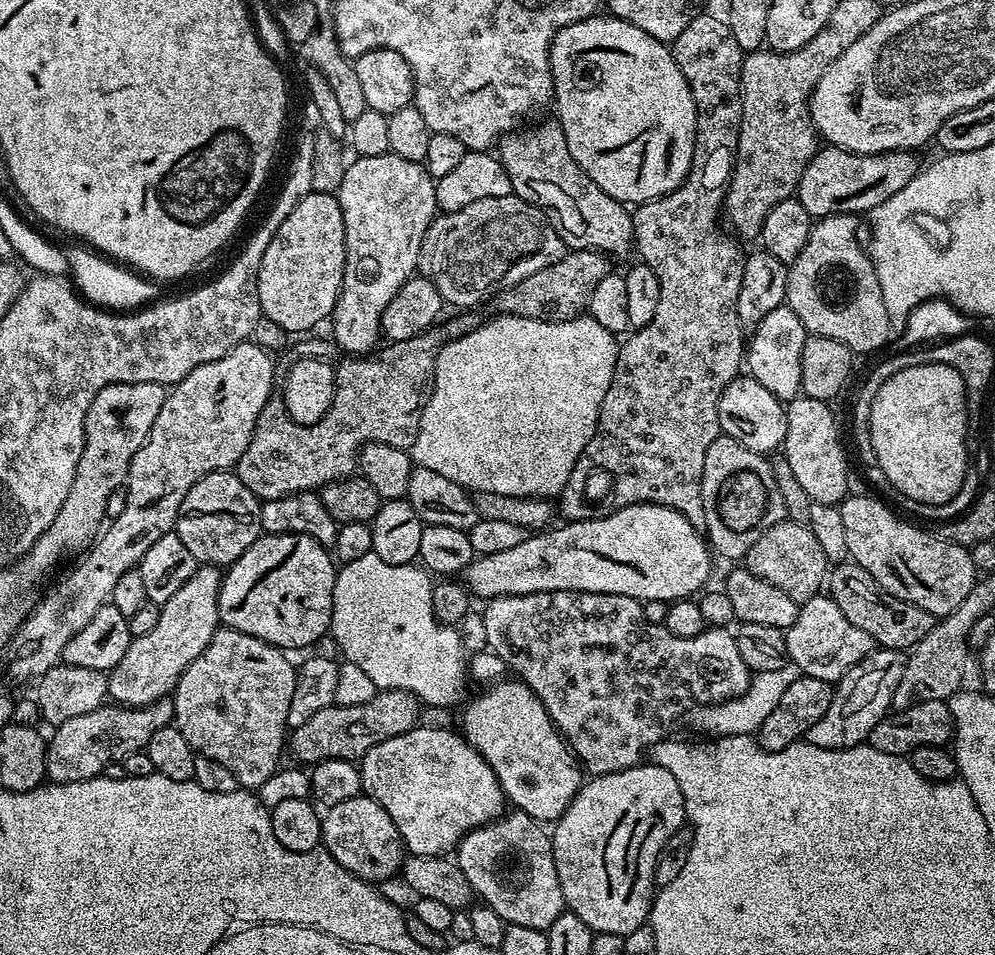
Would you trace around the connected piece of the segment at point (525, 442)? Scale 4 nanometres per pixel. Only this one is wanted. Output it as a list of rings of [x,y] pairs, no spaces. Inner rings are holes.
[[[581,314],[575,320],[562,322],[546,322],[531,320],[521,316],[497,315],[496,320],[481,323],[480,327],[450,341],[436,355],[436,370],[430,381],[432,393],[428,395],[428,405],[422,414],[422,422],[416,431],[416,440],[412,443],[410,455],[419,467],[434,470],[434,474],[442,474],[450,478],[450,482],[458,482],[473,493],[489,492],[490,494],[510,494],[514,498],[527,496],[543,496],[545,498],[559,497],[560,491],[570,478],[570,470],[574,470],[574,462],[586,450],[590,438],[596,429],[596,423],[602,410],[602,398],[606,398],[606,390],[610,390],[610,382],[614,378],[616,358],[618,355],[618,340],[613,332],[598,326],[592,317]]]

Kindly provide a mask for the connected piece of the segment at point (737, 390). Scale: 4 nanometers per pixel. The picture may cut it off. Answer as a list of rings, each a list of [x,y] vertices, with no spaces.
[[[751,374],[734,377],[726,386],[726,390],[722,390],[722,398],[716,405],[723,435],[734,438],[742,446],[761,454],[775,453],[783,445],[787,434],[785,405]]]

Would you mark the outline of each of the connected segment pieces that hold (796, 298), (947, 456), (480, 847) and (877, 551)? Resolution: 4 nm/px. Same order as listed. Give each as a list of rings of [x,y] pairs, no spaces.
[[[845,214],[813,223],[802,254],[789,267],[786,304],[798,314],[805,333],[834,338],[860,354],[878,351],[888,340],[890,325],[872,257],[856,237],[856,220],[855,215]]]
[[[941,364],[898,370],[894,378],[882,382],[870,406],[870,442],[874,446],[876,464],[893,489],[906,499],[920,504],[948,504],[959,494],[968,472],[968,423],[968,399],[958,370]]]
[[[520,809],[507,811],[499,819],[468,832],[458,843],[454,859],[470,882],[473,893],[506,924],[547,931],[555,918],[566,910],[567,904],[554,864],[551,835],[539,821],[530,818]]]
[[[848,494],[838,504],[846,530],[848,554],[855,567],[864,569],[882,590],[914,606],[922,606],[931,616],[939,618],[958,610],[978,579],[973,553],[938,539],[931,531],[923,532],[899,520],[882,501],[875,500],[880,498],[872,496]]]

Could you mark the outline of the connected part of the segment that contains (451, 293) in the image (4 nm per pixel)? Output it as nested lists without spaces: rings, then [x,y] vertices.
[[[515,194],[502,198],[482,198],[478,202],[470,202],[470,206],[457,212],[437,215],[422,238],[418,272],[434,282],[445,305],[457,304],[457,309],[472,310],[477,307],[479,300],[487,301],[501,288],[514,286],[522,282],[522,278],[530,278],[530,274],[535,274],[537,270],[554,266],[554,262],[562,259],[565,251],[564,237],[550,223],[545,209],[527,204]]]

